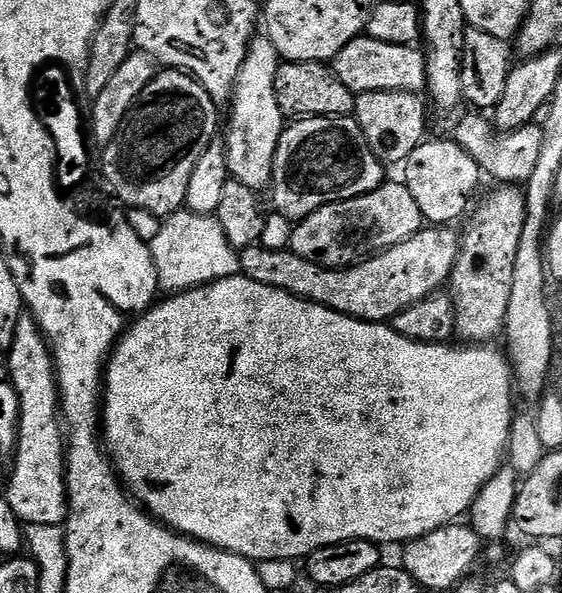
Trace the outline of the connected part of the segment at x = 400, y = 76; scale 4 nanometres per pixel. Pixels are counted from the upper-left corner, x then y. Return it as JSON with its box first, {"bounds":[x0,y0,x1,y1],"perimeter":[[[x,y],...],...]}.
{"bounds":[332,37,427,97],"perimeter":[[[369,37],[353,39],[340,53],[332,60],[332,74],[339,83],[355,96],[370,97],[375,93],[394,93],[390,91],[422,91],[427,90],[426,86],[426,64],[421,54],[409,47],[396,47],[388,43],[381,43]]]}

